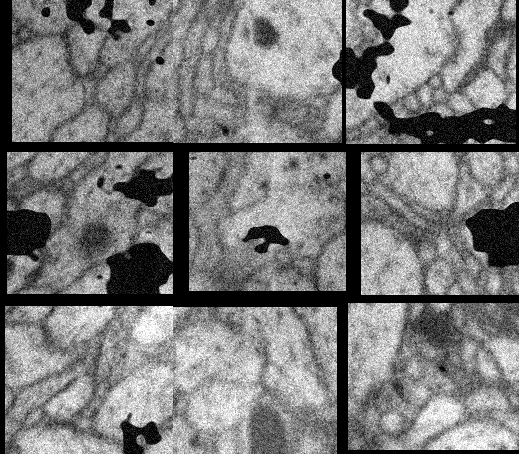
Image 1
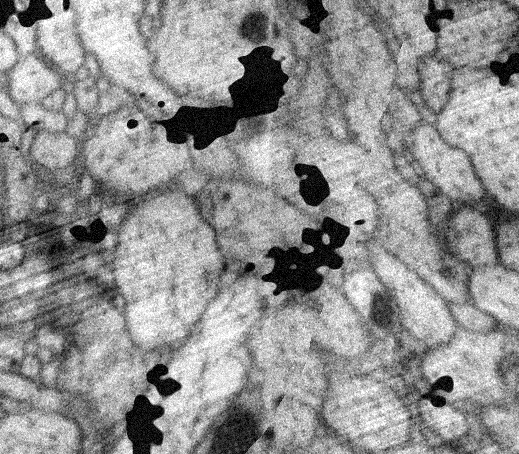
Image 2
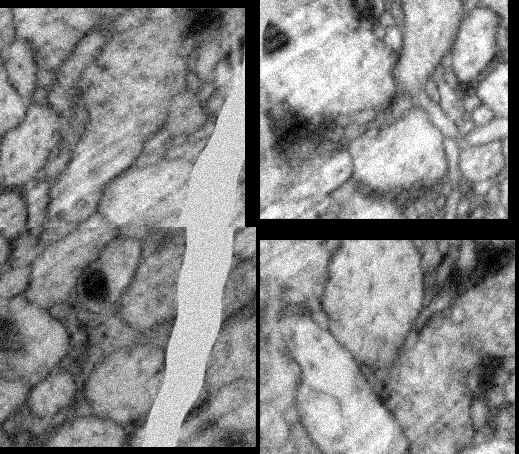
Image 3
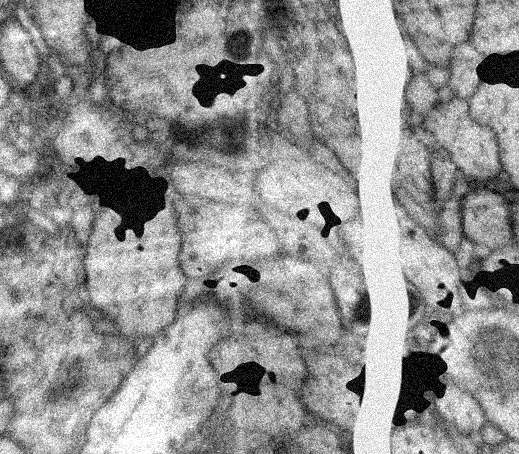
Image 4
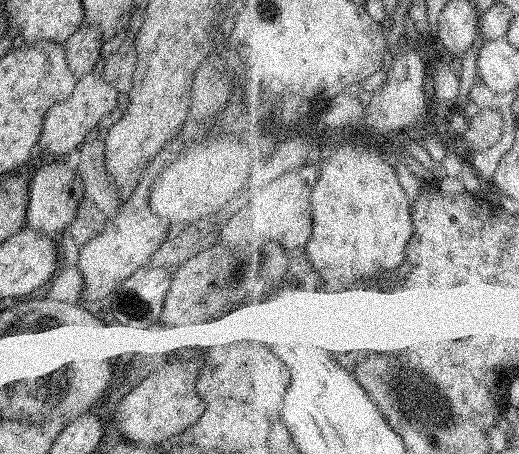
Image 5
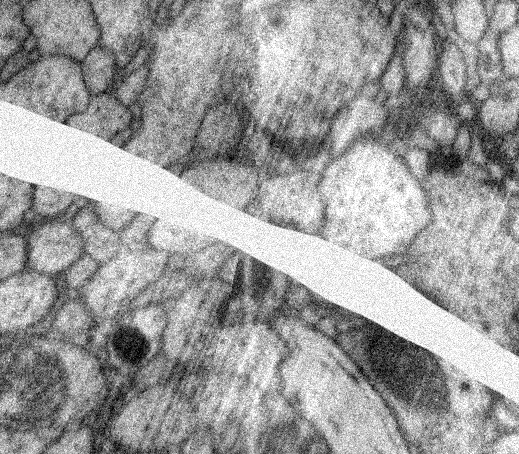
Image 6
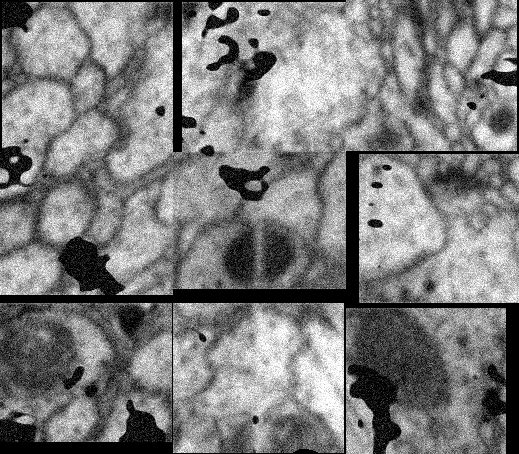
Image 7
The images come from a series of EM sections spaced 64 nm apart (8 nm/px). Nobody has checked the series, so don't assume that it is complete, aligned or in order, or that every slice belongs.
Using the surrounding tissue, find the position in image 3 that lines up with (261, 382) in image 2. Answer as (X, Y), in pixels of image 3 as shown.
(284, 416)

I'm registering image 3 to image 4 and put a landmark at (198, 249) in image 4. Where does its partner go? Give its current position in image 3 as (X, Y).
(313, 266)

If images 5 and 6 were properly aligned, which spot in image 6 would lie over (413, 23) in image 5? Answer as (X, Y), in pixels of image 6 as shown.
(425, 14)

